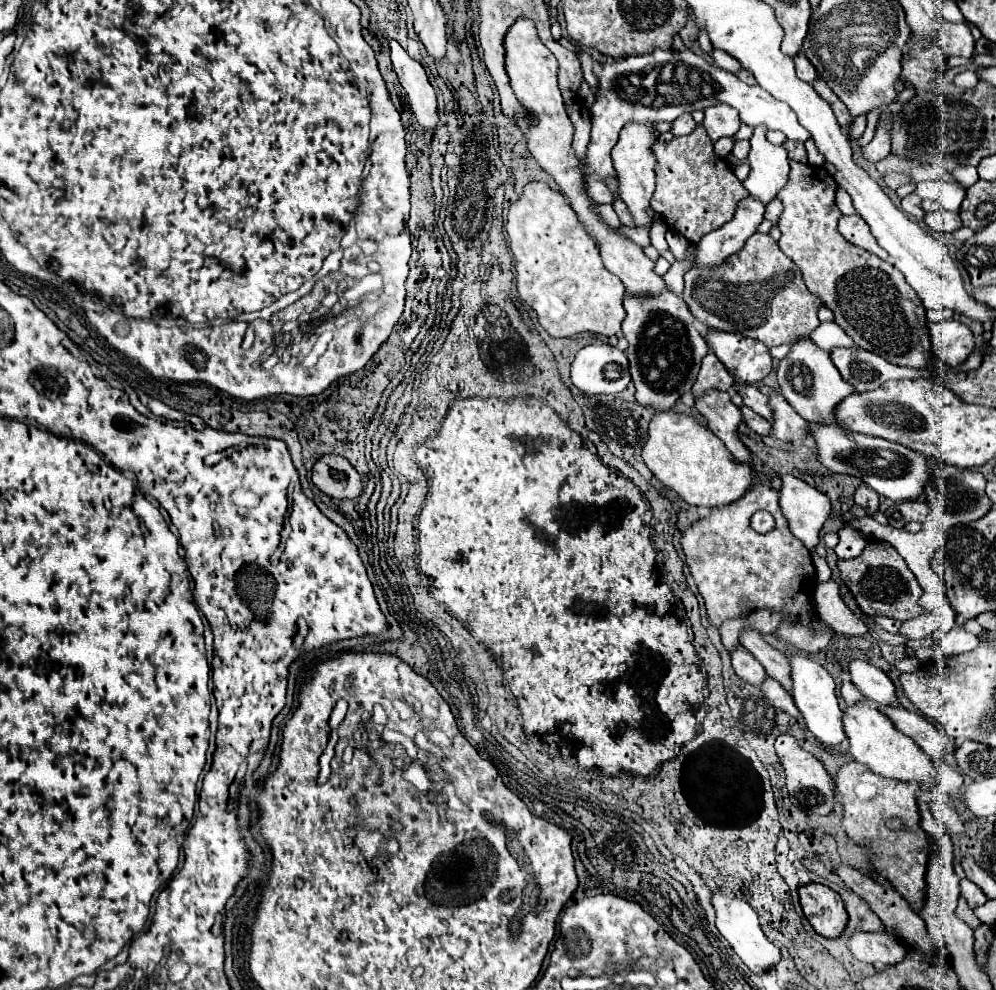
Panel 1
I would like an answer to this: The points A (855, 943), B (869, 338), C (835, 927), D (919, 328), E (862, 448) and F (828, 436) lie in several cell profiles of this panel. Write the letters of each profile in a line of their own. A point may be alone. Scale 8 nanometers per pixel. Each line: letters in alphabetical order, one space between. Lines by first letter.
A
B D
C
E F

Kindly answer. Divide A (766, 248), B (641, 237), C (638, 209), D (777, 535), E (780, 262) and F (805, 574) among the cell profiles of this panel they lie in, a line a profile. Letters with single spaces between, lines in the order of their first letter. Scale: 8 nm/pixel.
A E
B
C
D F

